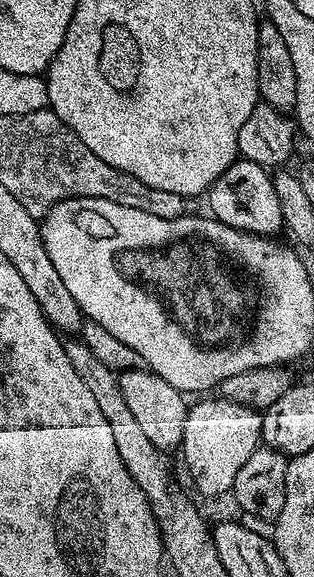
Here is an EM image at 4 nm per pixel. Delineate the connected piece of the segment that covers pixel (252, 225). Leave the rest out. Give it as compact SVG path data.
M239 158L211 185L206 191L205 199L211 205L210 213L219 222L229 224L246 234L275 236L284 229L282 208L277 192L274 191L274 180L268 167Z

